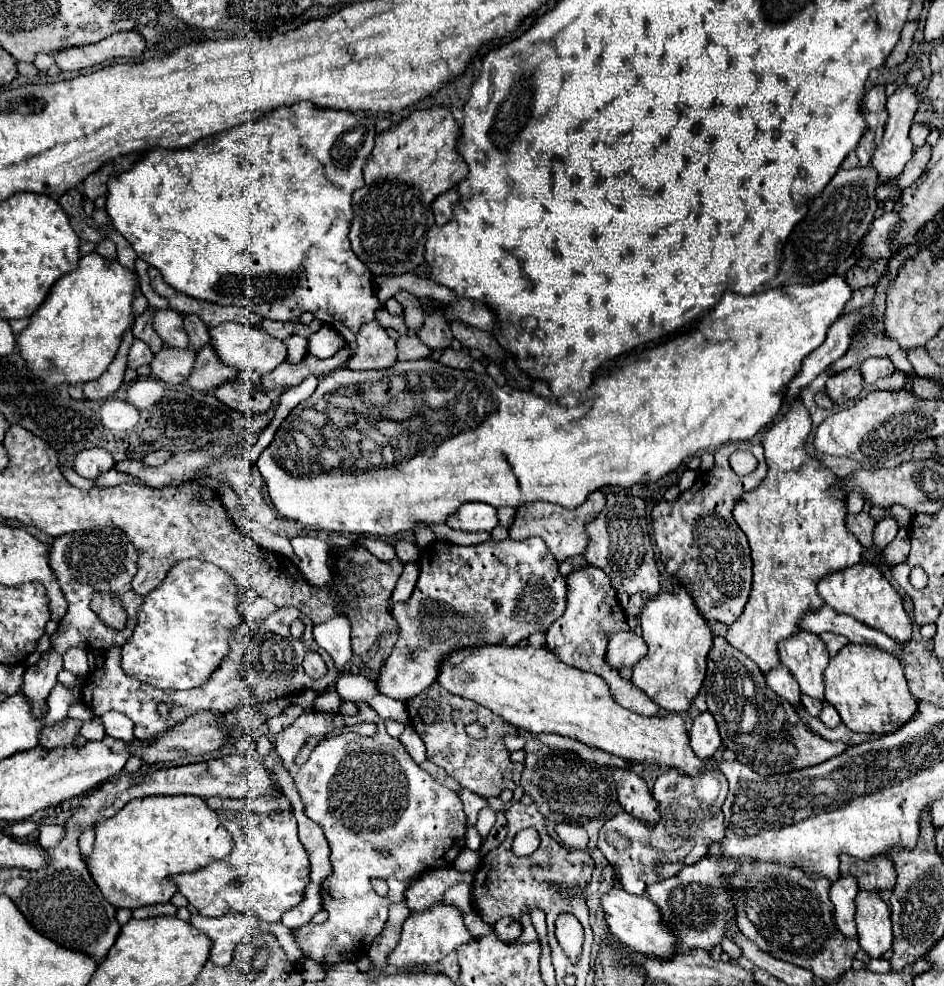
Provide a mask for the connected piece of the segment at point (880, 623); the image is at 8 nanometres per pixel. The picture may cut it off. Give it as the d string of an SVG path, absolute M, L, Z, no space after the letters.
M858 562L846 570L826 576L824 582L818 584L818 594L838 614L848 614L866 626L888 634L900 644L906 644L912 638L912 618L906 614L902 598L872 562Z

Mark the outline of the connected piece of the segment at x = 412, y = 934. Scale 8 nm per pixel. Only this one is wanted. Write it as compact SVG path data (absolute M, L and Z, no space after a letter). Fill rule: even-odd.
M440 900L440 902L434 902L424 912L410 912L410 916L404 922L398 946L388 954L388 964L394 964L398 968L412 968L412 966L422 966L422 964L430 966L430 964L440 962L448 952L470 942L472 938L474 936L464 924L464 912L456 908L454 904L444 904Z

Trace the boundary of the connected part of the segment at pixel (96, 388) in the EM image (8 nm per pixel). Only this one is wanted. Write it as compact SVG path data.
M132 328L125 332L118 354L116 354L116 358L112 360L112 364L108 366L108 370L106 370L98 380L86 382L86 384L82 386L86 398L90 398L90 400L102 400L102 398L108 398L108 396L114 394L114 392L120 388L120 384L124 382L126 358L128 358L129 348L135 339L131 329Z

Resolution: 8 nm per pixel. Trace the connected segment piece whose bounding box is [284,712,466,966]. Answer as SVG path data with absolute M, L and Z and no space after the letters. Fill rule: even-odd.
M374 712L372 722L378 726L376 736L362 736L354 732L330 736L312 750L308 762L303 765L295 762L288 764L284 758L284 766L288 768L302 796L306 816L322 826L332 850L332 874L322 882L320 890L322 906L328 912L328 920L318 926L306 924L294 930L304 954L324 966L364 958L372 940L382 932L386 924L388 906L404 898L406 882L420 872L450 866L464 848L466 816L458 794L438 784L426 770L422 770L410 758L400 740L392 738L386 732L382 718L378 718ZM372 878L384 878L388 882L390 890L386 896L376 894L376 890L372 888Z

